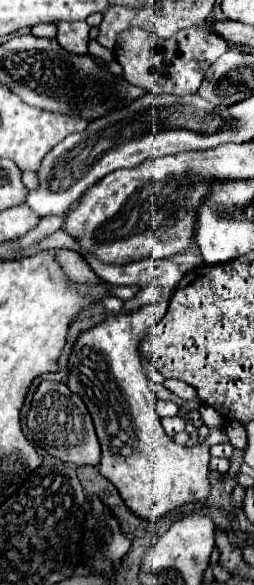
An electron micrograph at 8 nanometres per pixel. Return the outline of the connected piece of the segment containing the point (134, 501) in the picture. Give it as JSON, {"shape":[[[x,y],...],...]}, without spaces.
{"shape":[[[162,293],[156,303],[142,305],[132,313],[110,315],[106,321],[86,329],[78,335],[70,359],[68,359],[68,381],[66,385],[76,391],[86,403],[96,435],[102,447],[100,473],[110,479],[126,505],[140,517],[158,521],[168,511],[206,499],[210,493],[208,483],[208,449],[214,444],[228,441],[224,429],[224,419],[217,411],[201,405],[198,412],[210,435],[202,443],[192,447],[178,445],[170,439],[156,413],[157,397],[148,385],[148,377],[142,369],[142,357],[138,351],[142,335],[150,329],[168,309],[168,293]]]}

